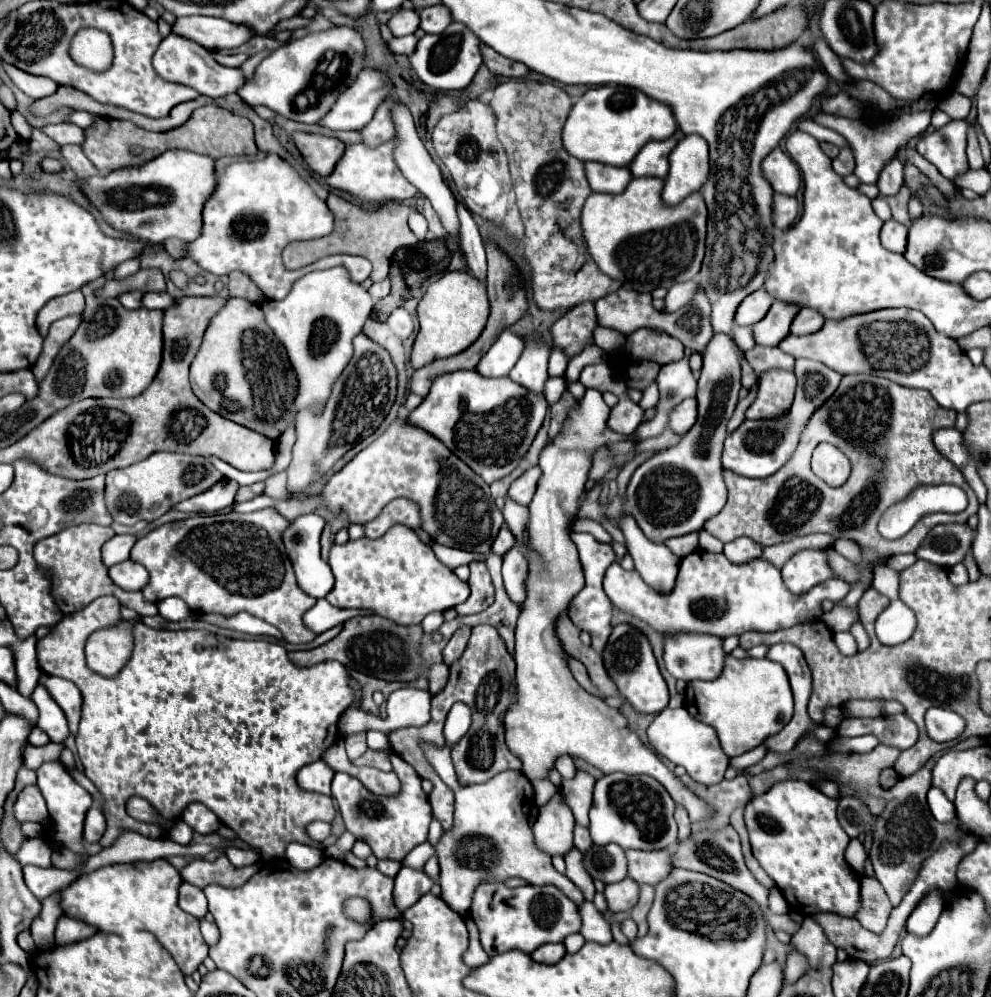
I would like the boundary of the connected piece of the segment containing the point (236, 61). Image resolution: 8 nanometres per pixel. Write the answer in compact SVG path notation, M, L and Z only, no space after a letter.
M214 53L214 59L220 63L220 65L224 65L224 67L240 67L246 59L248 59L248 55L222 55L222 53Z

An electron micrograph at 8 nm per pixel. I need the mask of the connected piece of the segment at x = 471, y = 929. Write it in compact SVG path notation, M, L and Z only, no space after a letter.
M466 917L464 921L466 921L468 933L470 933L470 947L468 947L468 951L464 953L464 961L466 961L466 965L468 965L468 967L476 969L476 967L480 967L480 965L488 963L488 959L490 959L490 957L486 955L486 951L484 951L484 949L482 949L482 945L480 945L480 937L478 937L478 929L476 929L474 921L472 921L470 917Z

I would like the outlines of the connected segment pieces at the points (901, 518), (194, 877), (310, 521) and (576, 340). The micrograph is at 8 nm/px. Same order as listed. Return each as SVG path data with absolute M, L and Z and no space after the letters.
M916 485L905 500L885 511L878 523L878 531L886 539L897 539L916 525L918 519L930 513L946 511L960 513L968 505L966 493L956 485Z
M220 855L216 861L192 861L186 865L180 875L184 881L204 889L212 883L222 887L240 887L244 885L254 873L258 873L258 865L236 869L226 855Z
M308 513L308 515L300 515L298 519L294 519L292 525L284 531L284 545L286 545L288 557L294 565L296 581L298 581L300 589L314 599L326 597L326 593L330 593L330 589L334 585L334 575L330 571L330 565L326 561L322 561L322 557L320 557L320 535L322 535L324 527L326 527L324 517L320 517L318 513Z
M582 303L570 309L562 319L552 325L554 345L564 349L568 357L580 353L584 345L592 343L592 331L596 327L596 311L592 303Z

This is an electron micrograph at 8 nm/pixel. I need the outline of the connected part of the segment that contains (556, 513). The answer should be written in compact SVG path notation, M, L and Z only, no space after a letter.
M586 389L584 397L568 411L562 431L540 453L538 467L542 469L542 475L538 479L534 499L528 505L528 595L522 603L516 625L516 689L514 703L504 715L506 745L522 761L522 773L530 781L546 779L560 755L582 758L606 775L614 771L626 775L650 775L660 781L672 799L688 811L692 823L700 823L714 817L716 809L686 787L662 763L662 759L628 729L628 721L618 709L608 707L602 699L590 695L578 685L566 665L570 655L562 649L562 643L554 633L558 613L566 613L570 609L572 599L584 585L578 551L570 541L570 527L578 517L586 495L592 457L606 443L629 438L608 429L608 417L610 407L604 403L602 393L598 389Z

